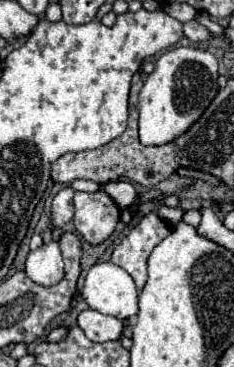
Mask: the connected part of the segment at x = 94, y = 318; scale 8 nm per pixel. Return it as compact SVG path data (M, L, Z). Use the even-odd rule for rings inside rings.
M87 309L87 311L79 313L77 325L95 343L105 343L105 341L121 339L123 329L125 329L121 319L111 317L111 315L103 315L103 313L95 311L95 309Z

